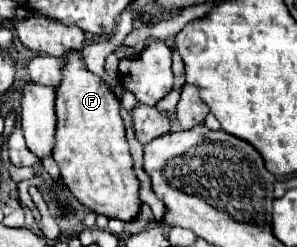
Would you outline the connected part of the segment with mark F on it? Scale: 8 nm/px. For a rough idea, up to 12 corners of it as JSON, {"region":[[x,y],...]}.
{"region":[[63,58],[53,150],[93,212],[139,212],[119,100]]}

